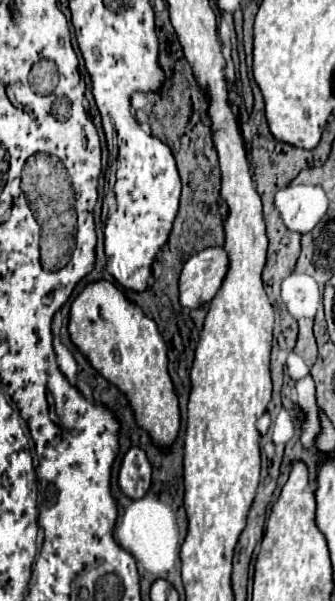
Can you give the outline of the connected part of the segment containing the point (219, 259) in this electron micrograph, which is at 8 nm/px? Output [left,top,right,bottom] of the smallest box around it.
[180,247,228,309]

